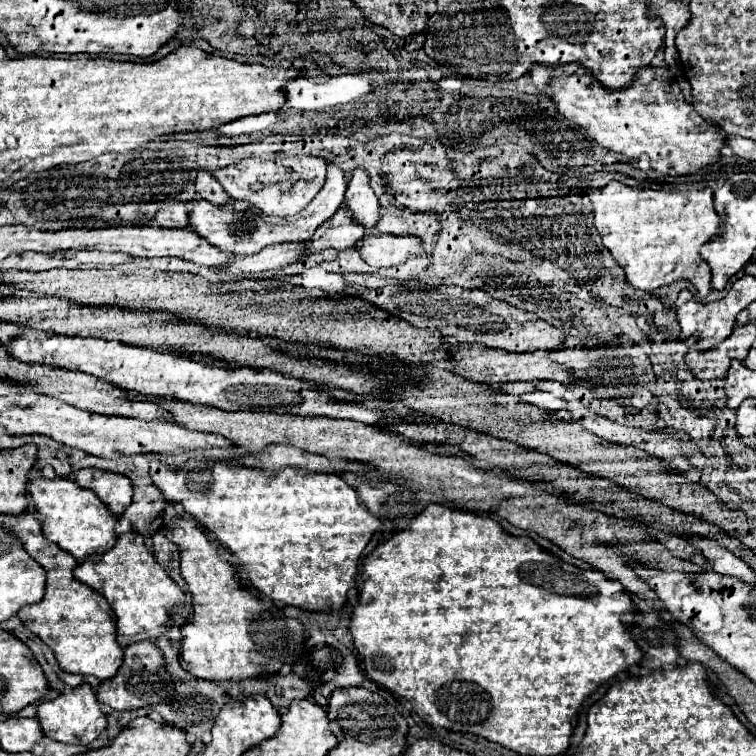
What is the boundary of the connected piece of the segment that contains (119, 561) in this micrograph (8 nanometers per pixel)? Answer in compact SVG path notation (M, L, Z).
M133 531L117 535L115 545L109 551L105 551L105 555L97 553L87 557L81 565L77 565L73 575L77 581L87 583L89 587L103 593L103 597L107 597L117 617L117 643L121 647L143 639L155 639L169 631L167 623L171 611L179 607L185 599L183 591L175 585L175 581L169 579L169 575L159 567L145 539Z

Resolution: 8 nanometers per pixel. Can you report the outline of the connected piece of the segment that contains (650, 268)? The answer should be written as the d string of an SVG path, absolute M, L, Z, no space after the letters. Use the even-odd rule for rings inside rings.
M611 181L603 189L587 191L593 205L593 225L615 263L625 271L631 287L653 291L675 281L691 281L701 299L711 289L711 271L699 255L699 247L715 237L719 215L713 209L713 191L653 191L625 187Z

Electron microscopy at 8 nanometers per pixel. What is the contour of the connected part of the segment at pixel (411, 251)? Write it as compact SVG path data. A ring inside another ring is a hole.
M363 235L357 243L361 259L373 267L391 267L403 263L411 255L419 255L423 245L417 237L395 237L395 235Z

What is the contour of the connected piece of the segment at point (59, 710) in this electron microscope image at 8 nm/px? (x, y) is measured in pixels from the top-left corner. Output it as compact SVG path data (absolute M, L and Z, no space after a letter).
M81 683L79 687L75 687L69 693L57 695L53 701L51 699L43 701L37 707L37 721L45 737L53 741L61 741L61 743L73 743L73 745L89 745L107 727L107 717L101 711L97 697L87 683Z

